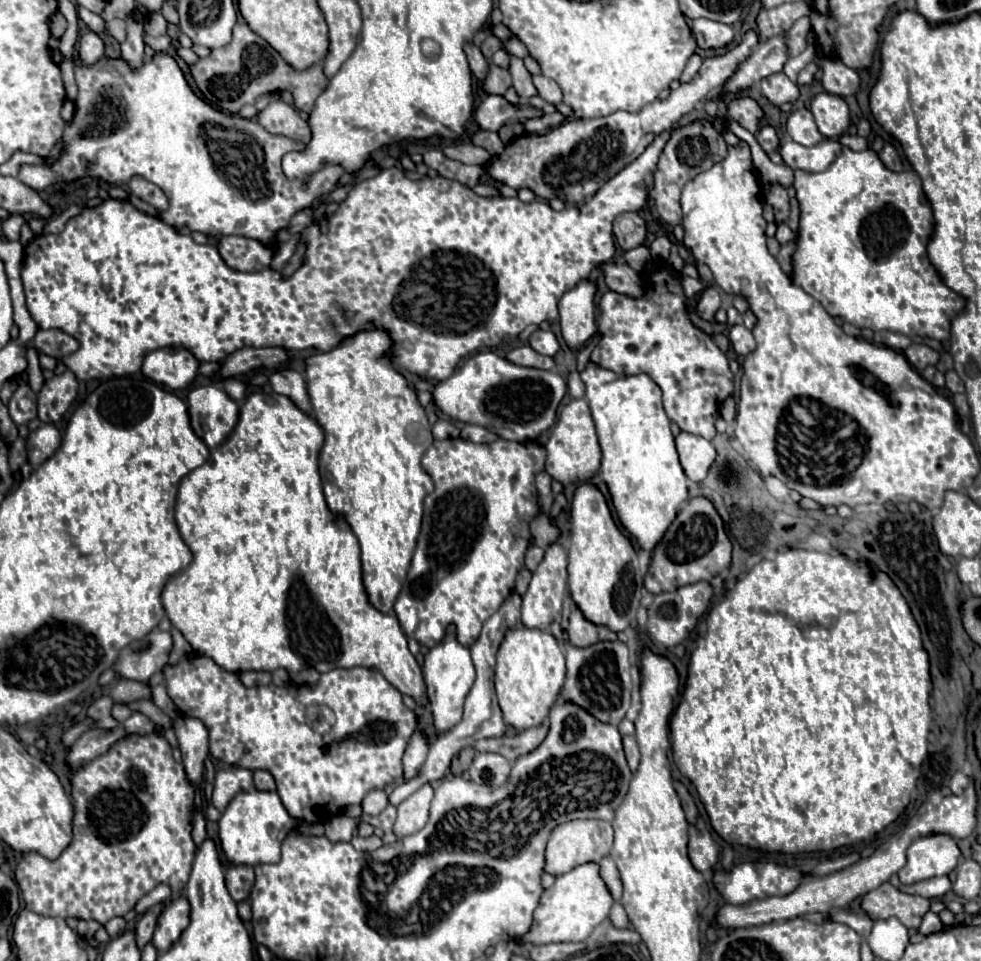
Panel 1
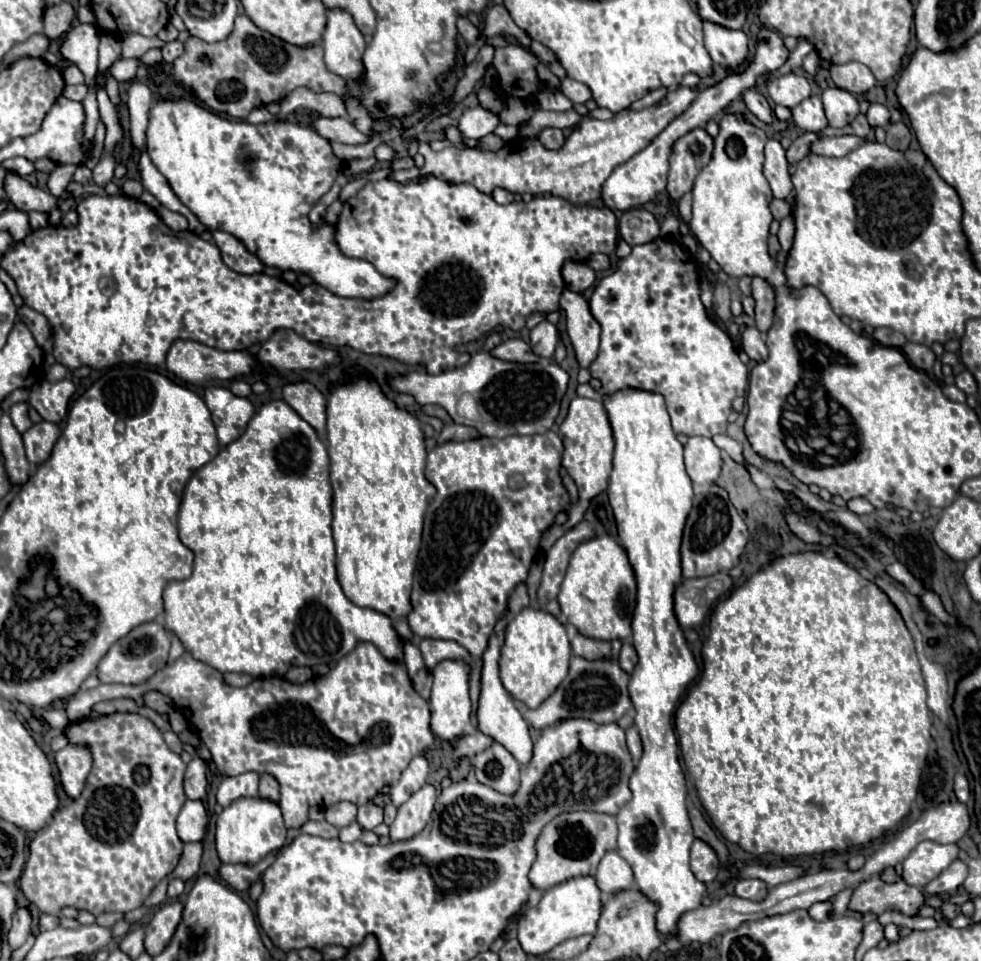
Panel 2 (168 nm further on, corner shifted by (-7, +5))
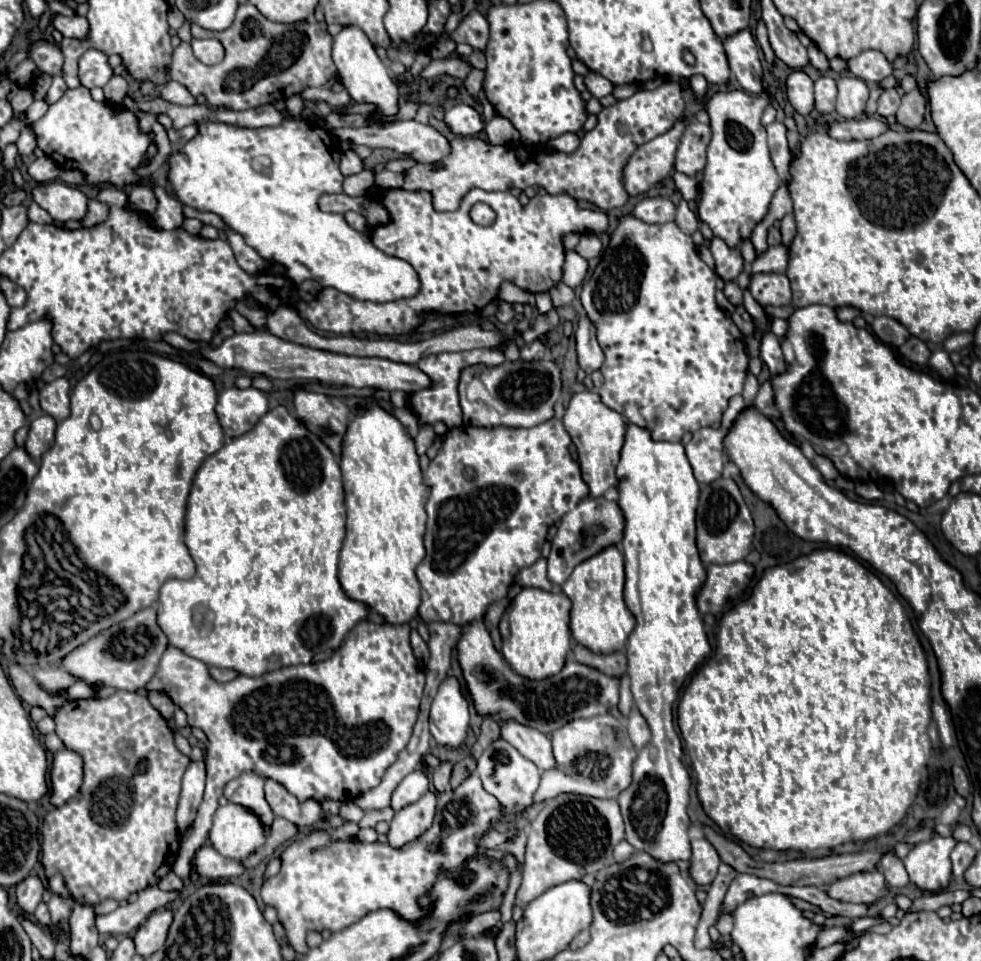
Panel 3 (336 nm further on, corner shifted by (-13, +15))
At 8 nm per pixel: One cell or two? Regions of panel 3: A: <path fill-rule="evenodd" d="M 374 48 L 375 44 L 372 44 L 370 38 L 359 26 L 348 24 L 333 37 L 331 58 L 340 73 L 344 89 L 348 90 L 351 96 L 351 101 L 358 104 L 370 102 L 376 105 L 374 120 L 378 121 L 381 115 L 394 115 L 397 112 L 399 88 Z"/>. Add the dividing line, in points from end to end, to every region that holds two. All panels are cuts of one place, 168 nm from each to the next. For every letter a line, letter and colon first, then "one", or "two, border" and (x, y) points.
A: one

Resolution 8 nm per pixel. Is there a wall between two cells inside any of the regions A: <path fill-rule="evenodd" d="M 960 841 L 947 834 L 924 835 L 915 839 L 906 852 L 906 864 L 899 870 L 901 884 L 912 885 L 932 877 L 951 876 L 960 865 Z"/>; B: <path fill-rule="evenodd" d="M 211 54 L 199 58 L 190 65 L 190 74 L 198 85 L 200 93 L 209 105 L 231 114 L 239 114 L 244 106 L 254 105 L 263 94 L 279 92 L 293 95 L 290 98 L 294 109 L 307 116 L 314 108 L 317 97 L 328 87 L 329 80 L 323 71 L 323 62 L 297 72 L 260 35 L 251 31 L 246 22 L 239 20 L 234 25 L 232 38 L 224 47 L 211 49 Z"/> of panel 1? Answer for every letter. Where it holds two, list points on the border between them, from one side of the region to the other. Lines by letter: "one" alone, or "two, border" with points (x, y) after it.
A: one
B: one

